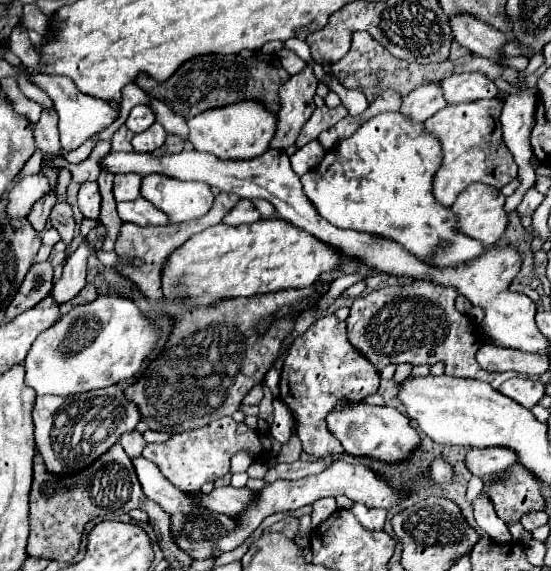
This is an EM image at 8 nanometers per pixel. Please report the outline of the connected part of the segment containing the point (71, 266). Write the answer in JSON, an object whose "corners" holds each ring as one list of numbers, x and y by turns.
{"corners":[[83,241,77,251,69,257,69,261,63,267,61,279,53,285,53,299,57,303,65,303,73,299,83,287,85,287,85,271,87,271,87,259,91,253,97,253,99,249,91,241]]}

